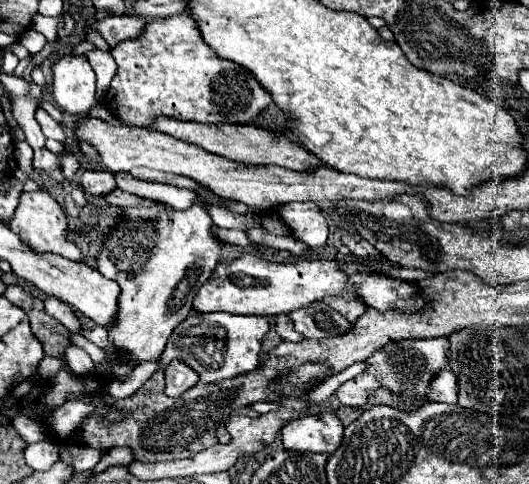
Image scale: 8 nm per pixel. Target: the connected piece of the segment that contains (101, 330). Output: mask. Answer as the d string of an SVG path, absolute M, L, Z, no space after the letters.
M95 327L95 329L83 329L81 333L83 333L83 337L87 337L87 339L89 339L91 343L95 343L97 347L101 347L101 349L109 347L109 339L107 339L107 331L105 331L105 327Z

